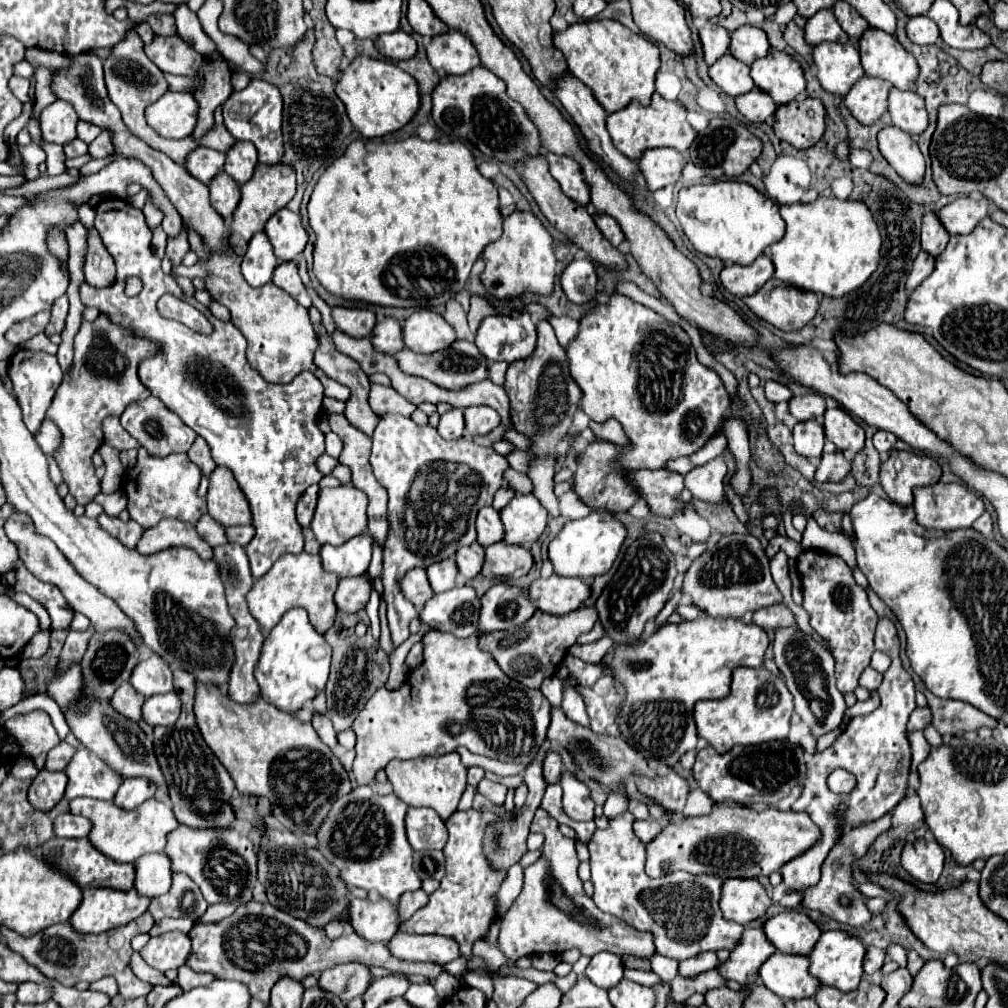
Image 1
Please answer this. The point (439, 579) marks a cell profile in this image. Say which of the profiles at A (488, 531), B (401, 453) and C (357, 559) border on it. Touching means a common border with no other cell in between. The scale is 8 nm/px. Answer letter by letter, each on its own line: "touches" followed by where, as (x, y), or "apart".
A: apart
B: touches (440, 561)
C: apart

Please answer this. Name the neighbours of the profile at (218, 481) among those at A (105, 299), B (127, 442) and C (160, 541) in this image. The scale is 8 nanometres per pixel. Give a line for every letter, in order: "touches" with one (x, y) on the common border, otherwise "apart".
A: touches (239, 488)
B: apart
C: apart

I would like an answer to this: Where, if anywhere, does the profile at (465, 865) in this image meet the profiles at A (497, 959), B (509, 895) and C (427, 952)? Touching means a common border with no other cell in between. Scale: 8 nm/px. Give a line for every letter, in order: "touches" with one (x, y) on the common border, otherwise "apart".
A: touches (472, 945)
B: touches (497, 893)
C: touches (437, 934)

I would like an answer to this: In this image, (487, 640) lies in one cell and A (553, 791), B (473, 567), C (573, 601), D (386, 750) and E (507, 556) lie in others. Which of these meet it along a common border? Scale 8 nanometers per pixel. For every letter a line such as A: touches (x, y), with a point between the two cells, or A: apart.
A: apart
B: apart
C: touches (556, 615)
D: touches (502, 668)
E: apart

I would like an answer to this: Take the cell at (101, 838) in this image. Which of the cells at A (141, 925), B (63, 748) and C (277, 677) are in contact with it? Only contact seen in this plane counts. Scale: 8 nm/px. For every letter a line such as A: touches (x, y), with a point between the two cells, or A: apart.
A: apart
B: apart
C: apart

